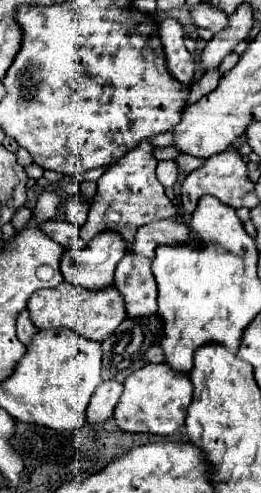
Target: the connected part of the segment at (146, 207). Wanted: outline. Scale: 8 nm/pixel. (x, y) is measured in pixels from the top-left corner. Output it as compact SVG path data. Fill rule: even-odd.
M144 139L134 151L128 151L116 165L106 167L106 171L98 179L98 189L94 195L94 203L90 203L88 221L80 227L80 237L84 241L90 241L100 231L112 229L122 233L130 249L134 233L140 225L176 215L176 207L166 197L164 187L156 179L156 163L158 161L154 157L154 145L150 139Z

